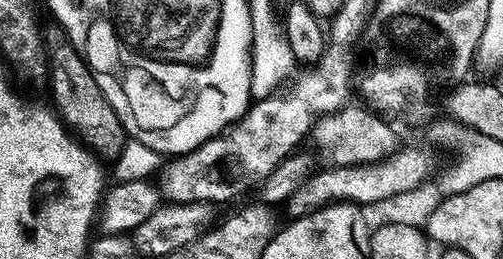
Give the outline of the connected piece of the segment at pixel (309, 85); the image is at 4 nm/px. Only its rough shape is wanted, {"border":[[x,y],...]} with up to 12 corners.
{"border":[[337,39],[287,93],[160,168],[165,203],[225,203],[350,102]]}

